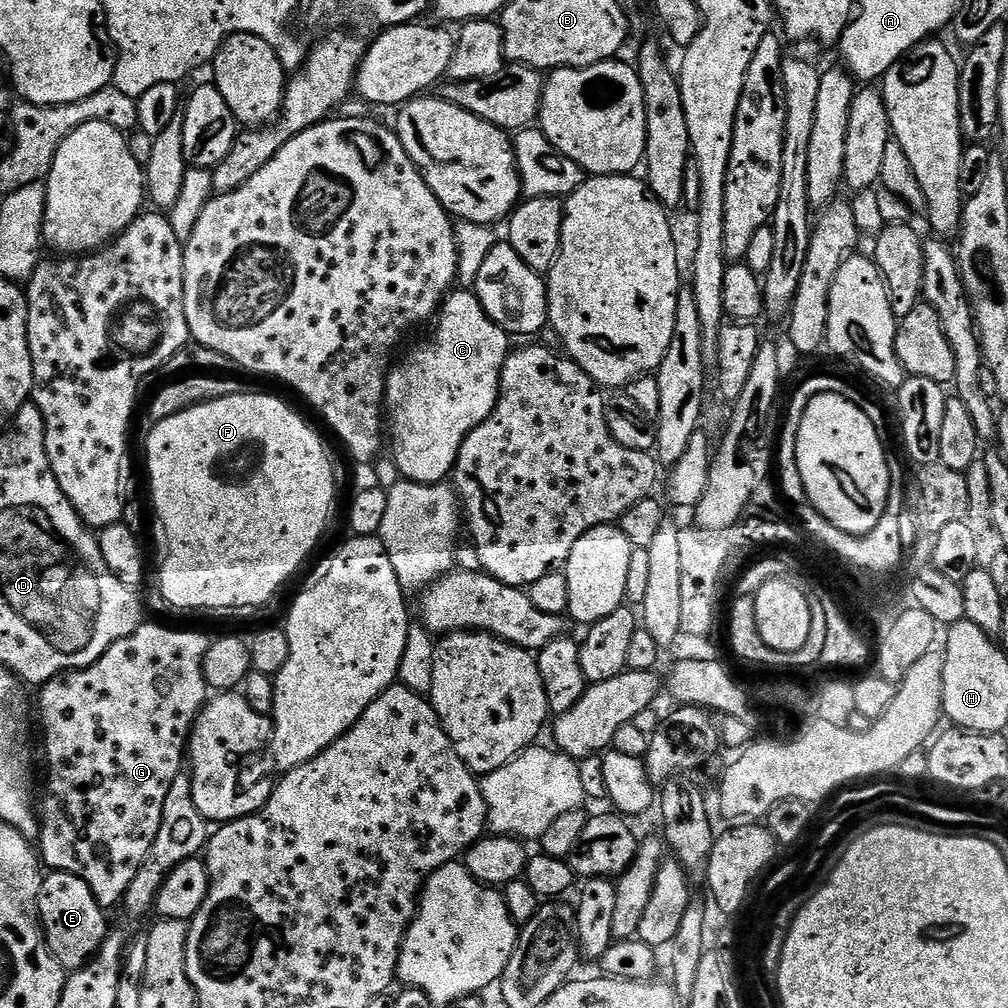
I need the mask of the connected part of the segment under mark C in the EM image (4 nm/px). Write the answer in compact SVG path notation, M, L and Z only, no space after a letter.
M475 291L449 292L438 309L435 324L432 337L389 371L388 383L384 386L390 440L392 436L392 456L396 459L397 470L401 472L399 475L416 484L442 484L451 477L462 442L468 437L470 430L486 422L486 418L494 410L500 393L500 371L510 351L508 333L503 332L489 318Z

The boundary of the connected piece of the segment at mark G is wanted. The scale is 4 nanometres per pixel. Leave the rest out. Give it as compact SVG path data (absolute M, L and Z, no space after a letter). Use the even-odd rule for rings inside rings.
M141 623L138 630L134 630L134 634L130 634L126 638L122 638L118 642L114 642L114 646L110 646L110 650L106 650L106 654L102 654L102 658L98 662L94 662L89 668L78 668L71 672L61 672L59 676L54 677L39 689L40 692L40 724L44 727L44 756L48 759L48 781L44 784L44 797L38 800L38 856L42 861L45 869L54 872L69 872L78 878L82 878L82 882L86 882L86 886L90 886L90 890L94 894L94 898L100 903L101 908L111 910L112 907L119 905L124 899L126 890L130 886L130 882L134 882L134 874L138 874L138 866L142 866L142 862L146 858L146 854L150 850L150 846L154 846L154 838L158 834L158 826L162 826L162 805L166 802L166 793L170 790L170 782L174 782L174 778L185 767L186 749L188 747L188 738L192 734L192 726L196 723L196 717L205 706L210 696L210 689L206 678L204 677L204 655L208 652L210 640L204 637L200 632L175 632L172 628L163 628L160 624ZM156 652L161 652L160 657L156 657Z

